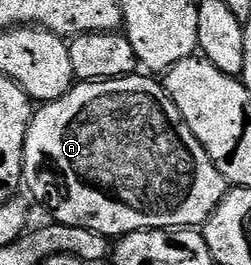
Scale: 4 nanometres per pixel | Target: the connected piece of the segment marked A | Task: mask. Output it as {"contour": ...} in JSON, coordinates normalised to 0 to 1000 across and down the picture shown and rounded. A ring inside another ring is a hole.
{"contour":[[[534,279],[526,287],[486,287],[474,302],[363,302],[351,309],[295,313],[251,370],[167,389],[135,419],[131,457],[108,498],[108,536],[100,540],[100,642],[92,653],[92,694],[116,725],[163,770],[195,781],[195,800],[215,834],[231,845],[263,845],[283,857],[331,857],[355,872],[430,898],[478,898],[510,875],[566,875],[574,860],[785,860],[813,849],[833,826],[833,811],[873,777],[873,762],[896,751],[904,687],[873,657],[873,642],[841,611],[825,566],[761,506],[761,475],[729,460],[729,430],[697,400],[697,385],[657,343],[653,313],[625,317],[590,283]]]}

